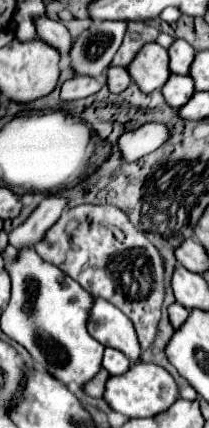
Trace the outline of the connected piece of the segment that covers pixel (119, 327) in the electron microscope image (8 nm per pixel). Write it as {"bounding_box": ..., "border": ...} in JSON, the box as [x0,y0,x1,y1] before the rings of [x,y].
{"bounding_box":[87,299,141,363],"border":[[[95,299],[89,313],[87,329],[101,345],[123,351],[131,363],[139,361],[141,347],[137,343],[133,323],[129,323],[129,317],[121,313],[113,303],[105,299]]]}

